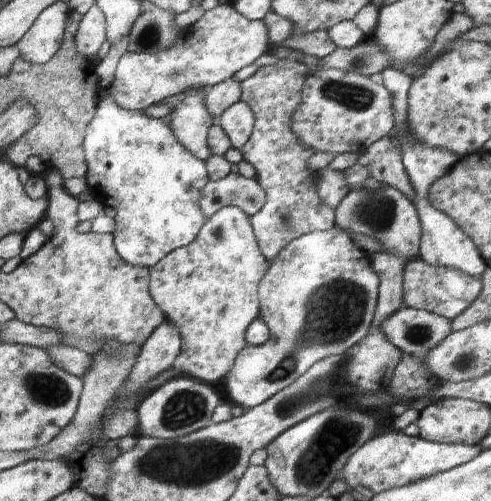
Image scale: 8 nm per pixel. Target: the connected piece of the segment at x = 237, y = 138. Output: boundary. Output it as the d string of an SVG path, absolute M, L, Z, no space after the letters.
M235 102L219 118L219 125L230 139L232 147L242 149L251 140L254 132L255 115L248 103Z

